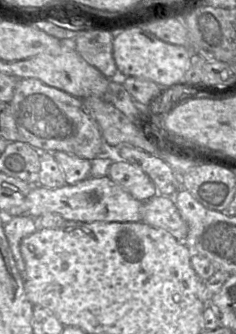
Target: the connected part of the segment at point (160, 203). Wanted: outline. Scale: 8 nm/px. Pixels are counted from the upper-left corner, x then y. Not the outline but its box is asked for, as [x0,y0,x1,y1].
[142,194,187,241]

